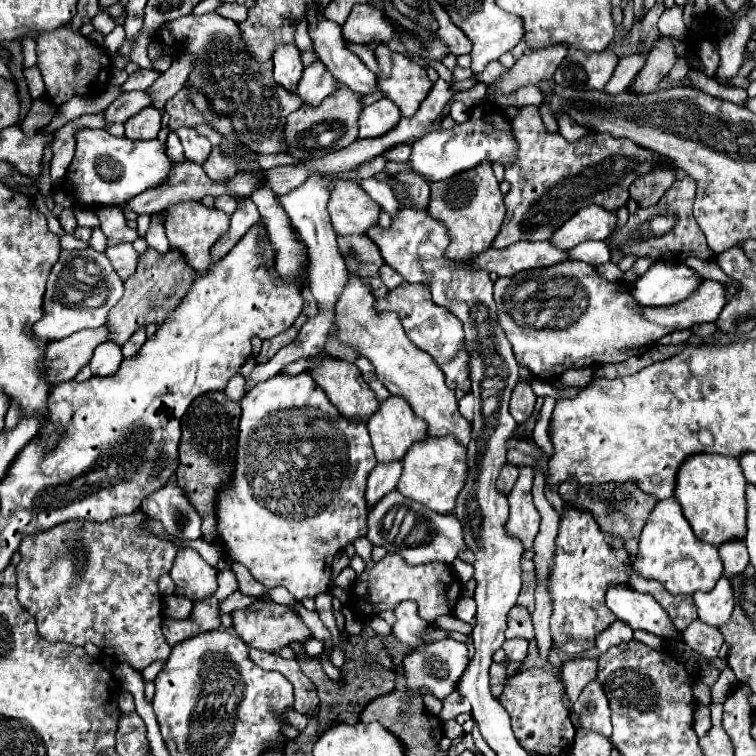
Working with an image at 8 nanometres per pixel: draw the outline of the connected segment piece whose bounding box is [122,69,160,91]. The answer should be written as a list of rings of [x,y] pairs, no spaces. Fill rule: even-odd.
[[[142,69],[142,71],[136,71],[134,75],[128,77],[128,81],[122,85],[124,91],[132,91],[132,89],[146,89],[160,73],[158,71],[148,71],[148,69]]]

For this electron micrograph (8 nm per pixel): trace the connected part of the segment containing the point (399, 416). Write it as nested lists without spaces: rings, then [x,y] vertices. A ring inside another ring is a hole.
[[[392,395],[390,399],[386,399],[378,413],[374,413],[368,419],[368,431],[372,437],[372,445],[376,451],[376,459],[378,463],[392,463],[392,461],[402,461],[406,455],[406,449],[410,449],[414,443],[424,441],[428,437],[428,429],[426,429],[426,421],[422,421],[420,417],[414,415],[414,411],[410,409],[410,405],[406,403],[404,397]]]

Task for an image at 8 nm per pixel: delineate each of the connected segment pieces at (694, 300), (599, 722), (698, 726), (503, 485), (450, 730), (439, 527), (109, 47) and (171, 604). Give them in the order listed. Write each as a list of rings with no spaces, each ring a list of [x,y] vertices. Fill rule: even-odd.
[[[564,261],[552,267],[528,269],[516,273],[514,277],[500,277],[494,283],[494,301],[498,305],[498,325],[506,333],[518,365],[528,367],[534,377],[548,381],[566,369],[594,367],[596,363],[620,363],[628,357],[648,351],[650,345],[668,333],[706,321],[716,321],[722,307],[726,305],[726,285],[720,281],[704,279],[690,297],[678,305],[670,305],[670,309],[642,309],[640,305],[634,305],[630,287],[626,283],[606,281],[588,263]]]
[[[596,681],[588,683],[580,697],[574,703],[574,711],[580,717],[580,725],[576,727],[576,733],[600,733],[604,737],[610,737],[612,723],[610,723],[610,707],[606,701],[606,695],[602,693],[600,685]]]
[[[698,705],[694,715],[694,731],[698,737],[704,737],[710,731],[710,705]]]
[[[506,463],[506,467],[502,469],[502,473],[500,473],[500,477],[498,477],[498,483],[496,483],[498,491],[504,493],[504,495],[508,495],[508,493],[512,491],[516,479],[518,479],[518,467]]]
[[[452,719],[444,723],[443,730],[444,730],[445,736],[447,736],[451,740],[456,739],[459,736],[465,735],[465,732],[462,726],[459,725],[455,719]]]
[[[400,491],[388,493],[368,515],[368,535],[372,545],[382,545],[390,553],[400,553],[410,565],[440,561],[452,563],[464,549],[464,533],[456,515],[440,515],[420,503],[406,499]],[[412,509],[412,513],[410,513]],[[428,537],[428,539],[426,539]]]
[[[114,27],[114,31],[110,35],[106,35],[106,39],[104,39],[104,49],[110,55],[116,55],[122,41],[124,41],[124,27]]]
[[[168,595],[164,597],[164,603],[166,603],[166,617],[172,617],[172,619],[190,617],[192,607],[194,607],[194,603],[182,595]]]

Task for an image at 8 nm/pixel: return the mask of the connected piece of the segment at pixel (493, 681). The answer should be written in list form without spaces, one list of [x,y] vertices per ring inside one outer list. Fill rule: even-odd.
[[[492,663],[490,667],[490,685],[498,685],[506,679],[506,665],[504,663]]]

